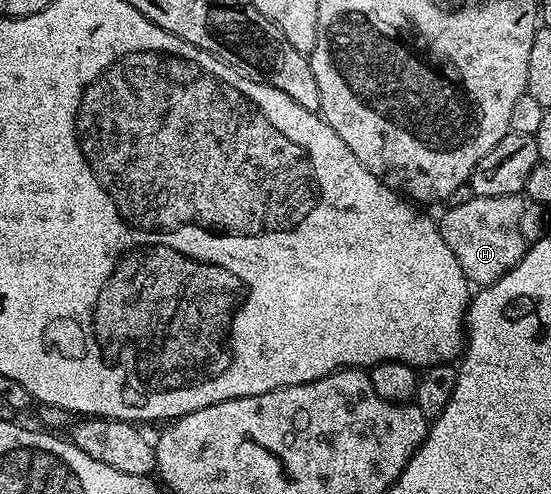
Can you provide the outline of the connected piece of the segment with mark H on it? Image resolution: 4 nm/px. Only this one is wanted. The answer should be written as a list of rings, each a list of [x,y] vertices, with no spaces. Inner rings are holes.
[[[521,195],[475,197],[458,205],[450,204],[449,210],[439,217],[443,243],[451,247],[465,278],[477,287],[495,283],[509,269],[514,269],[523,259],[527,248],[525,233],[521,230],[521,216],[527,201]]]

